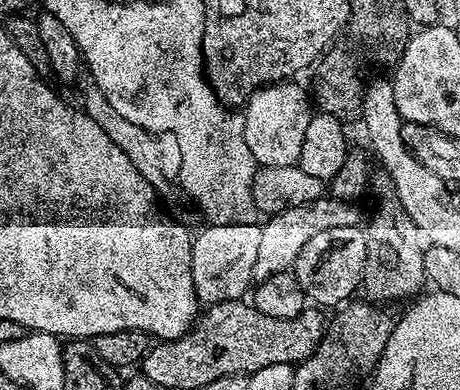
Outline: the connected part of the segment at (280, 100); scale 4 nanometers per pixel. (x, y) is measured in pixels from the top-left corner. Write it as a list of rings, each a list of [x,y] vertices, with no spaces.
[[[280,82],[258,88],[242,109],[245,146],[249,146],[256,165],[265,168],[289,166],[298,164],[301,158],[305,129],[313,115],[313,100],[308,89],[306,92],[301,85],[295,83],[299,82]]]

